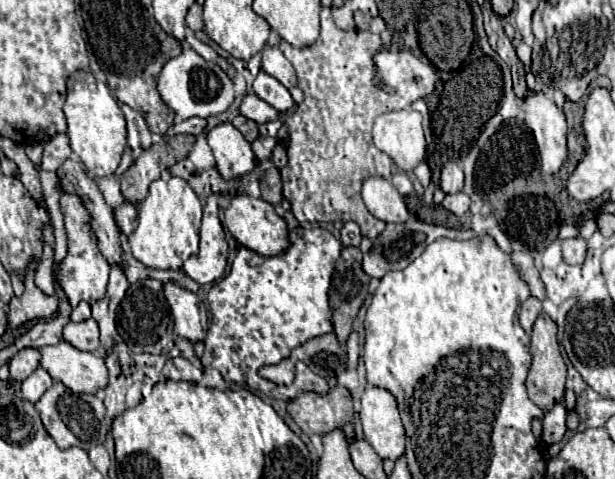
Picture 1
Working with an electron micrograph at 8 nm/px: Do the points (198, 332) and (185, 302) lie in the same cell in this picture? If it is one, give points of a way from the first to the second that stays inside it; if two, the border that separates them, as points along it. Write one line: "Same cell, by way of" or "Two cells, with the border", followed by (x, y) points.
Same cell, by way of (194, 317)

